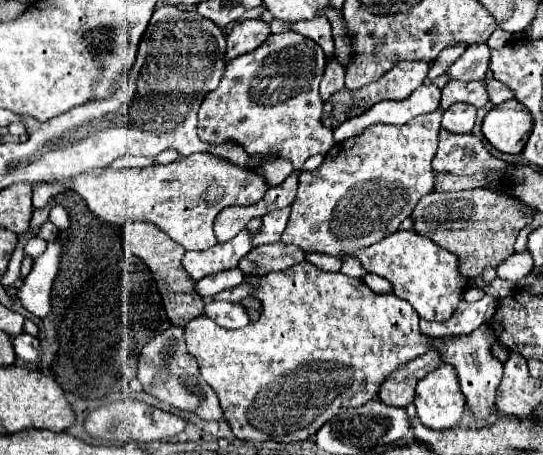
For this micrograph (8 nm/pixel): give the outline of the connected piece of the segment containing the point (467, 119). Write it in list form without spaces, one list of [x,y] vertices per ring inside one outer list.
[[[467,102],[453,104],[443,112],[441,126],[449,132],[459,132],[459,134],[471,132],[475,126],[475,114],[477,114],[477,108],[473,104],[467,104]]]

